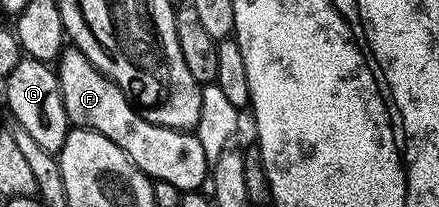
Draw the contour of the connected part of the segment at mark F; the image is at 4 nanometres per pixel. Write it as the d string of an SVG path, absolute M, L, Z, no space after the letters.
M68 47L61 52L58 76L69 122L77 129L93 129L106 135L110 143L118 143L118 147L122 147L129 159L153 182L165 181L181 191L196 191L203 181L209 180L210 164L195 132L167 129L147 121L128 96L102 75L82 51Z

